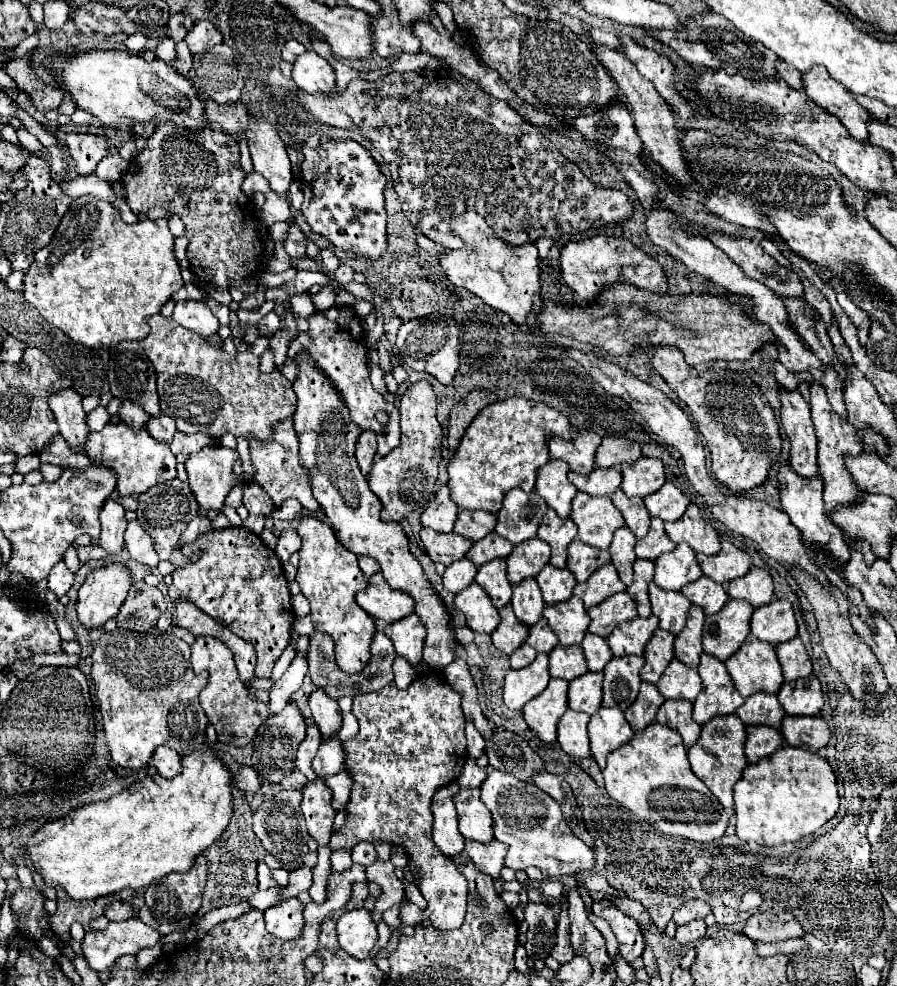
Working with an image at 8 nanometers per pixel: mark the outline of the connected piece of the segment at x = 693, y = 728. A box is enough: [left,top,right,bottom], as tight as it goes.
[658,700,700,748]

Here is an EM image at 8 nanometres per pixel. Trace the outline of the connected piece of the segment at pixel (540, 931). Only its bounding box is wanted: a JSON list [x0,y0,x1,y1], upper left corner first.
[524,902,556,960]

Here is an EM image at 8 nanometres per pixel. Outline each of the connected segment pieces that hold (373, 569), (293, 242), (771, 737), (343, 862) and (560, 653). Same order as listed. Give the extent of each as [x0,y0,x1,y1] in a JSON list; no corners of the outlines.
[[358,556,380,578],[284,224,306,258],[746,726,784,764],[332,850,352,872],[550,646,588,680]]

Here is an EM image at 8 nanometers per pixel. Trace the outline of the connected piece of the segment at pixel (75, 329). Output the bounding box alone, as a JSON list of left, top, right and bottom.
[24,194,184,349]

